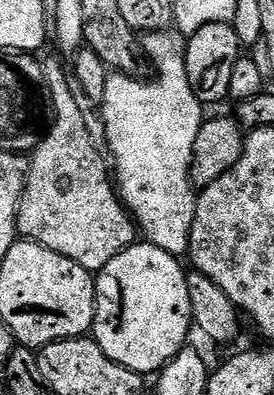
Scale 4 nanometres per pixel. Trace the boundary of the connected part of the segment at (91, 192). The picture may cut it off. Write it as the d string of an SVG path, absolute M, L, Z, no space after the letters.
M43 60L44 76L50 92L50 106L53 120L44 140L31 152L28 165L28 180L20 198L20 208L16 214L17 232L29 243L40 243L46 249L54 249L54 253L62 253L62 257L70 257L82 269L99 273L118 253L131 247L138 239L138 228L126 210L113 180L110 178L110 167L102 156L101 148L90 141L90 133L86 133L84 114L78 109L76 91L70 82L69 72L59 63L61 60Z

